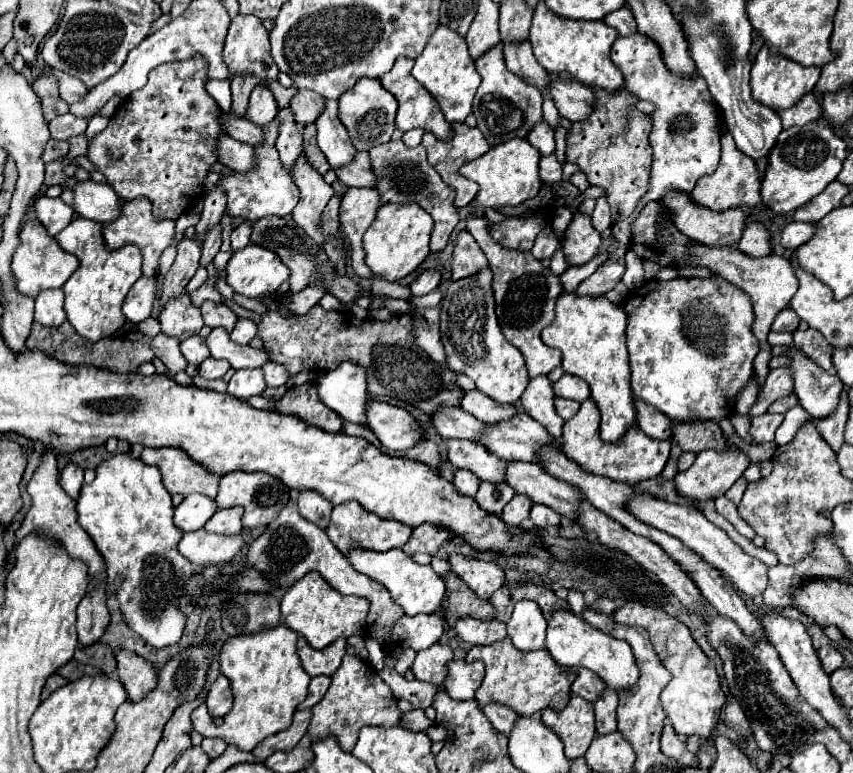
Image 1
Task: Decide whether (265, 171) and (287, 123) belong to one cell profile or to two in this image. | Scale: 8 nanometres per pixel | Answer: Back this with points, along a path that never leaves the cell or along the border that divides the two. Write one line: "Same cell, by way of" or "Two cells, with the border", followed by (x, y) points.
Two cells, with the border (276, 120), (278, 121), (278, 135), (277, 140), (275, 141), (275, 147), (277, 148), (279, 157), (281, 158), (283, 165), (291, 172)

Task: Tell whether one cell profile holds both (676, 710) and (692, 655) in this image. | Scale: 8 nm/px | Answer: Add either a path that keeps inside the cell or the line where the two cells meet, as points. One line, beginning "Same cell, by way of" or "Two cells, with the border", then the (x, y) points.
Same cell, by way of (686, 683)

